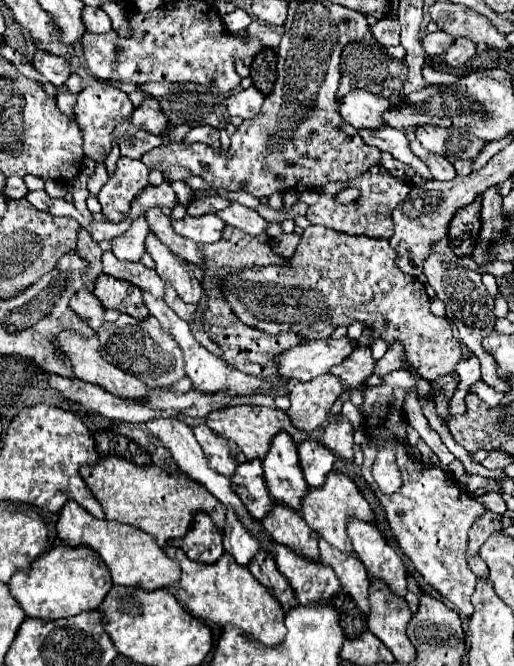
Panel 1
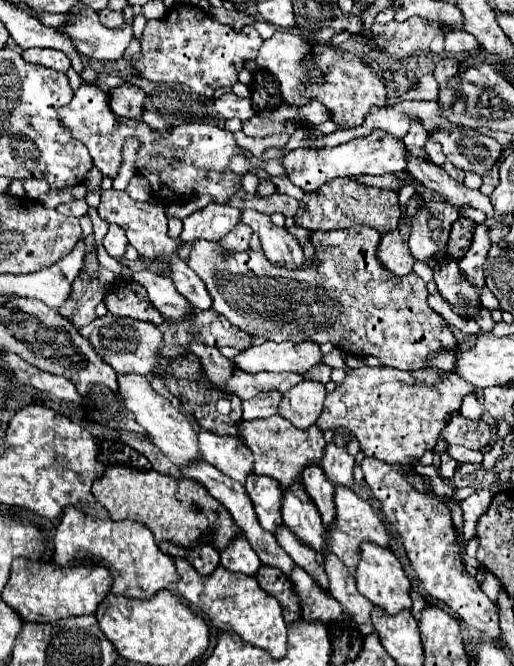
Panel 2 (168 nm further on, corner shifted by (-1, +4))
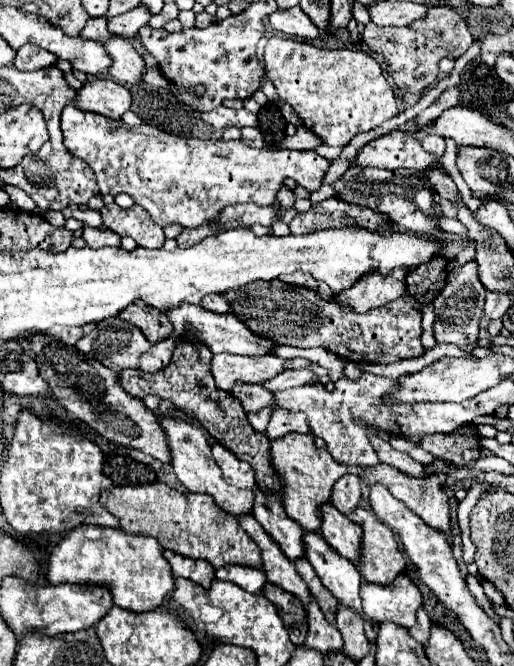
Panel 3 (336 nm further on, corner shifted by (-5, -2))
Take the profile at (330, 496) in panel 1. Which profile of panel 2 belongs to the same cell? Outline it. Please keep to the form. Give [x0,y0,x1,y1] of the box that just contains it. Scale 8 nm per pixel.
[326,488,390,568]

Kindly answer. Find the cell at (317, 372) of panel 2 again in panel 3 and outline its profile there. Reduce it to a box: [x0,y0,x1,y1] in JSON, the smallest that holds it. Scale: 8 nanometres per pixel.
[262,368,318,392]

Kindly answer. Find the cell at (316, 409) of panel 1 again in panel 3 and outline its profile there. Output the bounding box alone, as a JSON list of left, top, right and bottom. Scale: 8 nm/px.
[266,408,310,440]

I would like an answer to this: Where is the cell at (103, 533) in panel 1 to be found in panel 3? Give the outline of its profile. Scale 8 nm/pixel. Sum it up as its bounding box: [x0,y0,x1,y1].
[48,524,214,612]

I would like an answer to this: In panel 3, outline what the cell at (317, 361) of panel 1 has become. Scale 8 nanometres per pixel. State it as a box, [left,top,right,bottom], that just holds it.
[212,354,288,390]

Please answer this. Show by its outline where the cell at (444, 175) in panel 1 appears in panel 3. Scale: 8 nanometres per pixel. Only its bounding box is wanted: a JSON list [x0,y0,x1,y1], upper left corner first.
[422,136,444,156]

